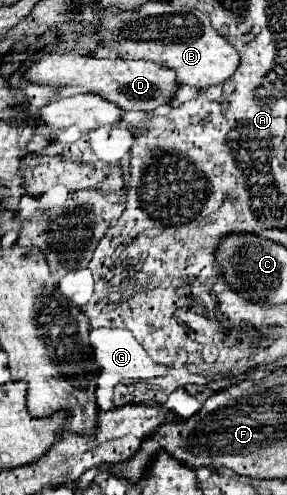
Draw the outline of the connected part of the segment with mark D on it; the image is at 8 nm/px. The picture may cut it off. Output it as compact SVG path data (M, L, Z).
M44 54L34 62L22 78L30 84L52 86L52 88L84 88L90 94L98 94L108 102L114 102L122 110L154 110L160 104L168 104L176 86L172 70L162 68L146 60L98 60L94 56L76 54Z

